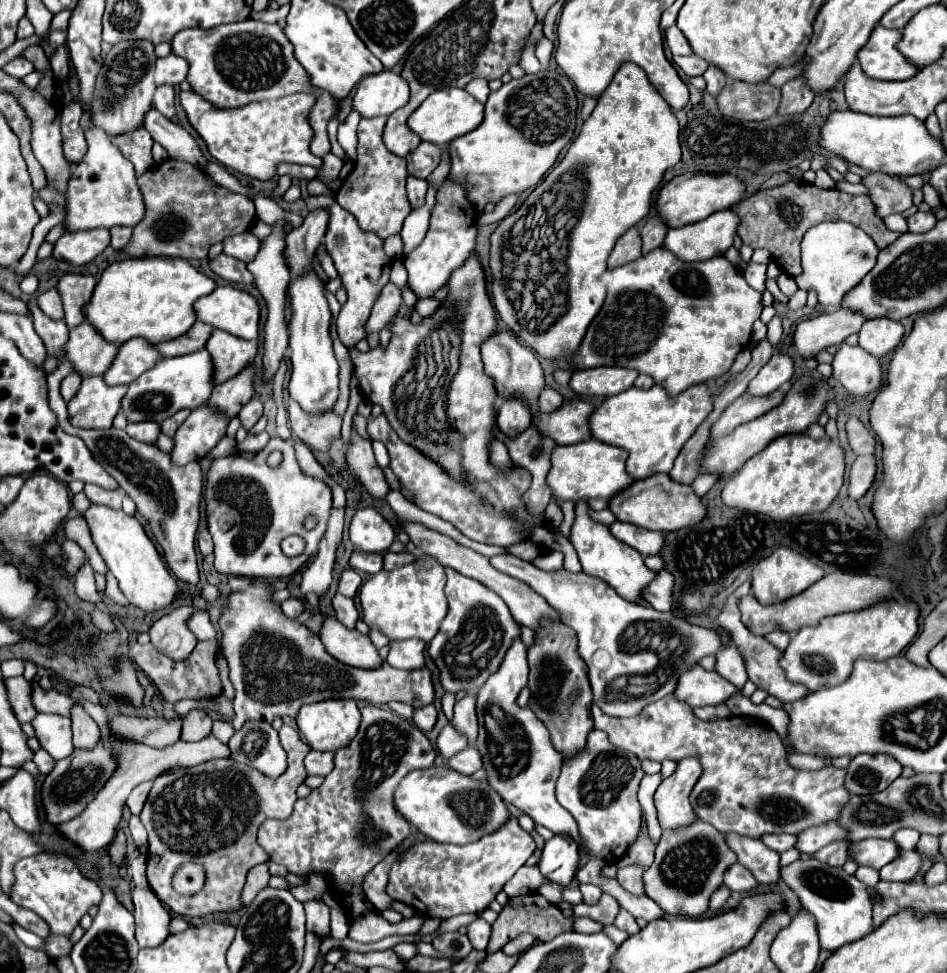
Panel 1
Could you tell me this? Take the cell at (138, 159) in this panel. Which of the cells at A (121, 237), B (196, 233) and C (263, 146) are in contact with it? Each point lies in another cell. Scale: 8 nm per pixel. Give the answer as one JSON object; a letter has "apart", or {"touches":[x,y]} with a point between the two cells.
{"A":"apart","B":{"touches":[146,171]},"C":"apart"}

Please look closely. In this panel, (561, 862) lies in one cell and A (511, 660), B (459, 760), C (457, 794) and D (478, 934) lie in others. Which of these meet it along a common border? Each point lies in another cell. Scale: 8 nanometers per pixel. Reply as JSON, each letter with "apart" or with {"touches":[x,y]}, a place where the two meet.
{"A":{"touches":[571,838]},"B":"apart","C":"apart","D":"apart"}

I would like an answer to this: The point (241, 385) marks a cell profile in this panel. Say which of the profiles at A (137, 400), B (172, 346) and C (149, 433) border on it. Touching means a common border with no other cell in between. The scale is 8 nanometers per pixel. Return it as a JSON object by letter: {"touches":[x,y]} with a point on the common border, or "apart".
{"A":{"touches":[211,393]},"B":"apart","C":"apart"}

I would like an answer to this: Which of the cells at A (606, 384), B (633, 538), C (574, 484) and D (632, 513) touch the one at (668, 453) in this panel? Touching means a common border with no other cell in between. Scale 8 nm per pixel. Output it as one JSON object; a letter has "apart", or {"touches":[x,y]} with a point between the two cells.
{"A":{"touches":[619,392]},"B":"apart","C":{"touches":[619,447]},"D":{"touches":[651,475]}}

